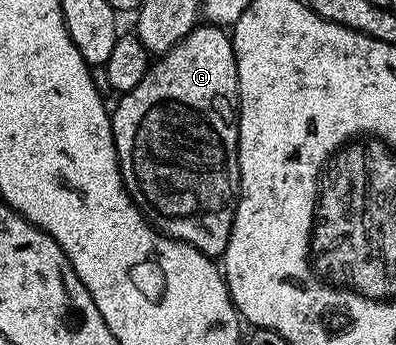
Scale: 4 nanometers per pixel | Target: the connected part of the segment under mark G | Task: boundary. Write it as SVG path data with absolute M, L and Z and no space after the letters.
M199 25L191 29L171 51L157 56L144 73L136 89L121 96L118 108L113 108L110 124L114 134L114 144L118 154L118 168L122 170L122 180L132 201L142 210L142 215L156 230L170 239L179 239L200 253L211 257L221 257L230 240L230 230L234 220L234 204L238 198L238 74L236 73L236 53L233 38L223 28L213 25Z

